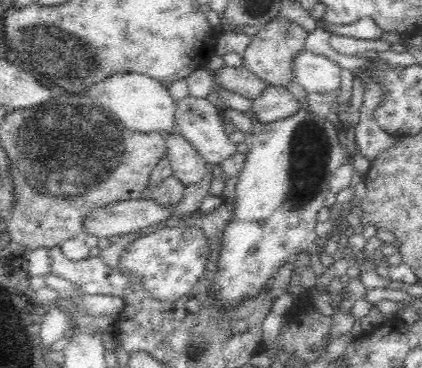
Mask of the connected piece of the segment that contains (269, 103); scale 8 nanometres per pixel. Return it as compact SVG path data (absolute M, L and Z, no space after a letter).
M267 85L252 100L252 114L257 124L282 119L299 107L298 100L282 85Z

